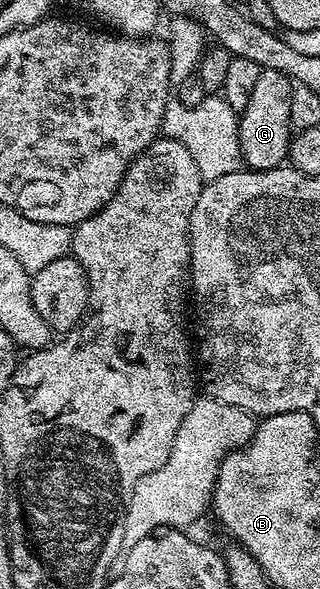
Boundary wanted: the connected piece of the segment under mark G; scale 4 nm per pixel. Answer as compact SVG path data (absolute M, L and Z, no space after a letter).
M263 68L260 79L248 98L248 106L238 117L242 162L247 169L255 172L272 170L287 159L292 135L288 110L292 107L293 89L294 84L289 76L280 74L280 70Z

